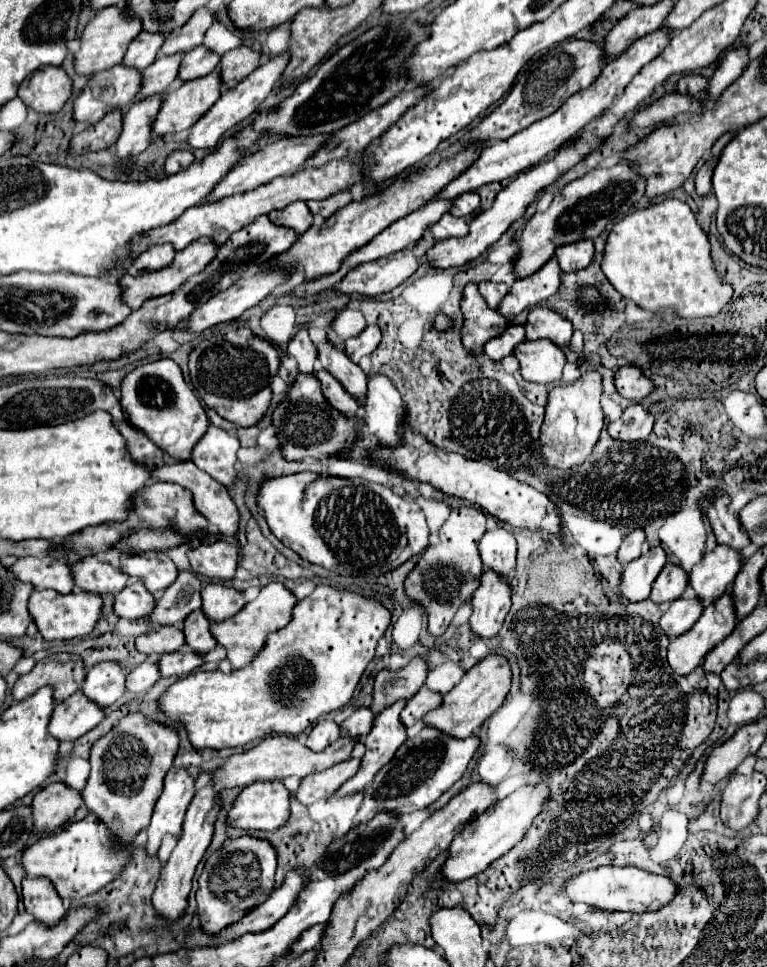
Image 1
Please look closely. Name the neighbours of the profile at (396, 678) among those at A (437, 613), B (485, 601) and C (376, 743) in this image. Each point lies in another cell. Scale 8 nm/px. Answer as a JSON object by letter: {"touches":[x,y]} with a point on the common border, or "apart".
{"A":"apart","B":"apart","C":{"touches":[389,706]}}

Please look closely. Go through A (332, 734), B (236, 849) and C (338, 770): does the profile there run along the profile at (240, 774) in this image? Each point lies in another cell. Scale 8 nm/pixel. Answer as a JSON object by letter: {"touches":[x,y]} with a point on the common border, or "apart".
{"A":{"touches":[323,748]},"B":"apart","C":{"touches":[326,767]}}

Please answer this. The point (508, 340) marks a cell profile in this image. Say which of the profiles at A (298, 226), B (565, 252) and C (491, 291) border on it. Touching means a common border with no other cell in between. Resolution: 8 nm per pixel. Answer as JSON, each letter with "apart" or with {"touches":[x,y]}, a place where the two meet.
{"A":"apart","B":"apart","C":"apart"}

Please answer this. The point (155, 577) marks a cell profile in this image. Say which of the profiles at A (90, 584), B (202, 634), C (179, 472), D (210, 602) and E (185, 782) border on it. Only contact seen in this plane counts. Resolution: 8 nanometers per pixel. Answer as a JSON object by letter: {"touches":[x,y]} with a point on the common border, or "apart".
{"A":{"touches":[123,572]},"B":"apart","C":"apart","D":"apart","E":"apart"}

